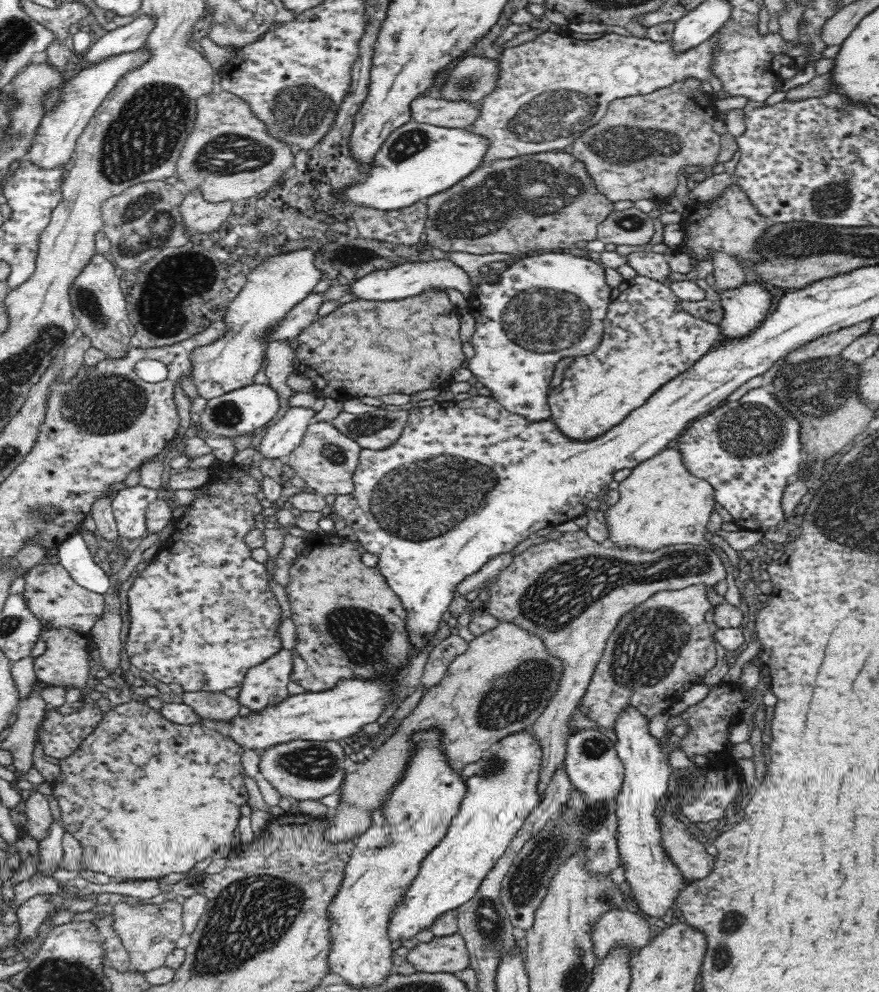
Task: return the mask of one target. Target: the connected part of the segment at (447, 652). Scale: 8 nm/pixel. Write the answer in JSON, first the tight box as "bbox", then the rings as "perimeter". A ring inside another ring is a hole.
{"bbox":[419,635,469,692],"perimeter":[[[449,635],[442,640],[427,658],[423,676],[419,686],[426,692],[431,686],[439,683],[444,676],[449,664],[460,654],[464,654],[468,650],[469,642],[461,638],[459,635]]]}

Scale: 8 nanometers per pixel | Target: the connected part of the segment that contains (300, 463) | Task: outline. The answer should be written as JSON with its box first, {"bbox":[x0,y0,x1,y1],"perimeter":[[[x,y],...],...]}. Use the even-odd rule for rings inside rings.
{"bbox":[285,422,361,496],"perimeter":[[[311,422],[306,429],[300,446],[297,446],[285,459],[300,477],[321,496],[344,495],[353,492],[353,473],[359,464],[361,446],[342,434],[330,422]]]}

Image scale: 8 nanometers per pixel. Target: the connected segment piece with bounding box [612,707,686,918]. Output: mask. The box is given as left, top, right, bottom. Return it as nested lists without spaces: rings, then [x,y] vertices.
[[[626,707],[618,714],[612,728],[617,739],[613,743],[614,749],[624,765],[624,780],[616,797],[617,843],[620,858],[626,865],[625,875],[632,888],[634,908],[639,908],[648,916],[660,918],[674,904],[676,894],[680,888],[684,888],[686,878],[660,847],[658,804],[668,790],[670,769],[660,740],[652,736],[648,729],[649,720],[636,707]]]

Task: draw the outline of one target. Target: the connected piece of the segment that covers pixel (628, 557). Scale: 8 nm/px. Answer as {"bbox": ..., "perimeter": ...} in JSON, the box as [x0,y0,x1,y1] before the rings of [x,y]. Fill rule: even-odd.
{"bbox":[485,528,726,794],"perimeter":[[[583,528],[577,532],[562,533],[557,540],[528,547],[494,576],[494,583],[488,586],[490,598],[485,604],[486,612],[494,616],[498,623],[515,624],[530,635],[538,637],[540,643],[544,643],[544,650],[562,663],[562,672],[554,696],[544,706],[542,714],[531,724],[531,731],[540,742],[543,754],[537,788],[540,794],[544,794],[556,768],[565,762],[566,743],[569,738],[566,724],[581,702],[581,697],[585,695],[595,666],[602,658],[607,640],[620,619],[660,592],[677,591],[692,584],[713,587],[719,582],[726,582],[726,574],[726,567],[718,553],[708,546],[677,544],[659,548],[654,552],[618,549],[590,539]]]}

